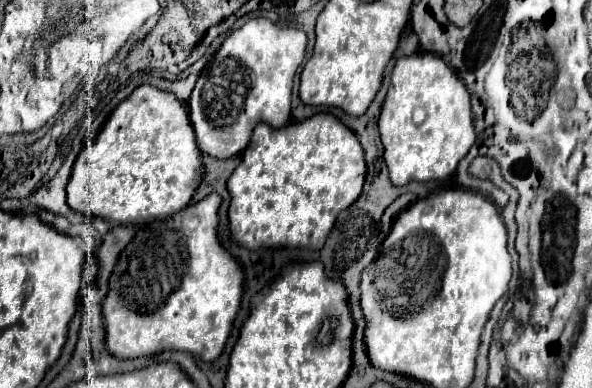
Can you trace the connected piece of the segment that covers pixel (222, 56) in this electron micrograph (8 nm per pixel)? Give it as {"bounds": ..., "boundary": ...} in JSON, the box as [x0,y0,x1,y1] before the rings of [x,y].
{"bounds":[189,17,307,159],"boundary":[[[263,17],[247,21],[241,29],[231,33],[223,41],[209,69],[203,75],[199,75],[197,85],[189,99],[189,117],[197,135],[199,149],[215,159],[229,159],[233,155],[241,155],[257,123],[265,121],[271,127],[287,125],[291,119],[293,77],[305,57],[305,49],[307,49],[307,35],[303,31],[291,29],[291,27],[285,27],[285,29],[277,27],[275,23]]]}

